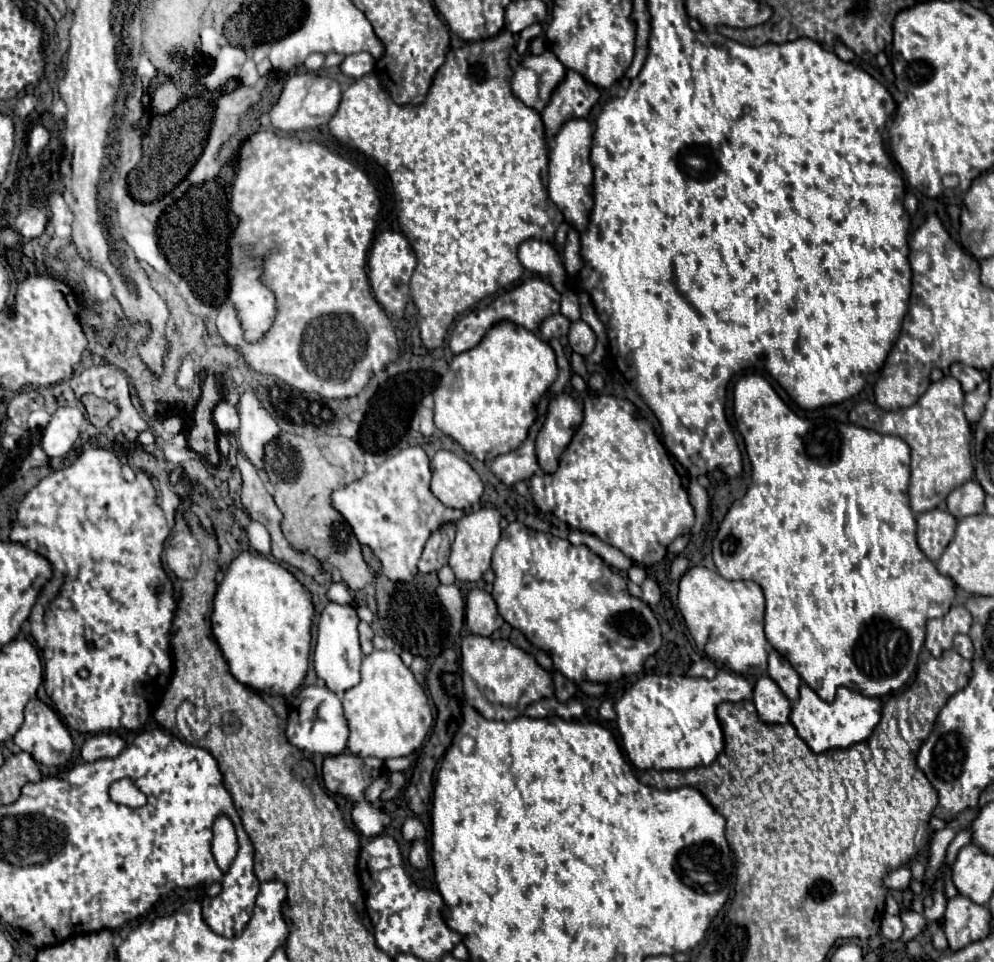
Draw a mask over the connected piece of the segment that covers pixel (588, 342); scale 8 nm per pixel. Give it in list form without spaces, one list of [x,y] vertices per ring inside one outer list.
[[[574,321],[574,323],[570,325],[568,341],[570,341],[572,351],[576,351],[578,355],[586,357],[586,355],[590,355],[590,353],[594,351],[596,335],[594,335],[594,331],[590,329],[588,323],[584,323],[584,321]]]

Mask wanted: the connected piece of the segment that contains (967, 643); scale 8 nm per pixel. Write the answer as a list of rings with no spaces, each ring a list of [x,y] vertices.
[[[956,635],[956,637],[954,637],[954,649],[956,649],[964,659],[972,659],[974,649],[972,649],[972,641],[970,641],[968,635]]]

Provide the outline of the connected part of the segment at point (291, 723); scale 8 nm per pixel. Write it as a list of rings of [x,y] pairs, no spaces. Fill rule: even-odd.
[[[312,685],[312,687],[302,687],[300,693],[294,695],[290,703],[290,713],[288,713],[288,727],[286,727],[286,737],[290,743],[298,749],[320,753],[320,755],[338,755],[346,749],[348,741],[348,725],[342,715],[342,703],[324,685]]]

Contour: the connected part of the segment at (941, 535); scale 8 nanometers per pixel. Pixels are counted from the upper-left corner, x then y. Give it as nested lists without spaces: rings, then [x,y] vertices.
[[[932,509],[916,515],[918,521],[918,545],[928,559],[938,561],[946,545],[954,539],[956,519],[948,511]]]

